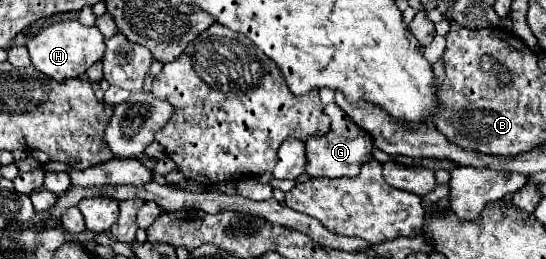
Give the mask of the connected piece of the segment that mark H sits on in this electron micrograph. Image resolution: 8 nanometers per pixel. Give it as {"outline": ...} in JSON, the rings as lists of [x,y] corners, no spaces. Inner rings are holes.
{"outline":[[[62,21],[62,23],[50,25],[50,27],[42,29],[38,35],[34,35],[26,43],[26,49],[28,49],[30,61],[36,67],[36,71],[62,83],[64,79],[84,75],[92,63],[102,59],[106,47],[104,47],[104,35],[98,31],[98,27],[86,27],[78,21]]]}

